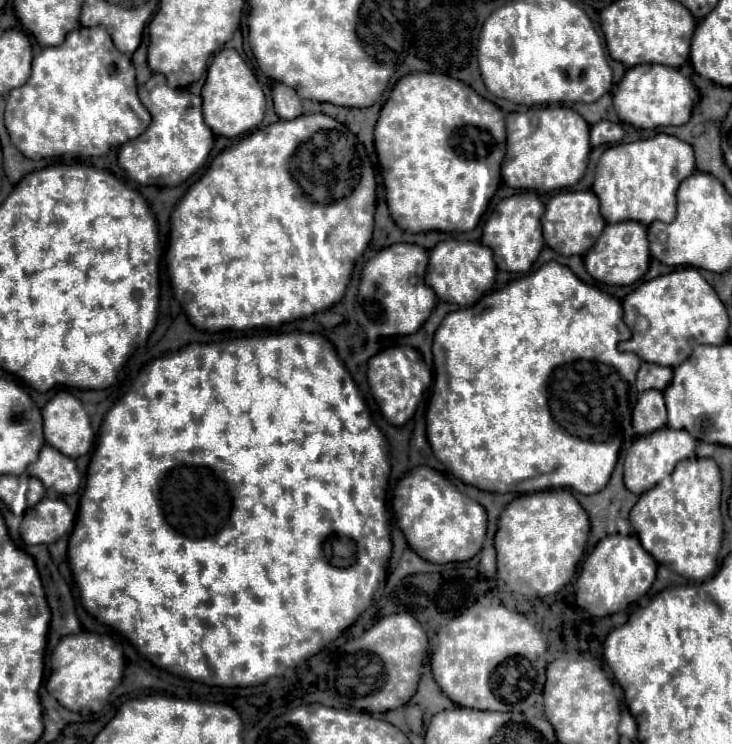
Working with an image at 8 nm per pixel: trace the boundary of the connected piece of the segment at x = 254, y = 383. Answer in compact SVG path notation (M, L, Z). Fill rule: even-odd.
M294 331L238 337L223 342L192 343L180 351L166 353L141 369L132 389L106 413L100 427L100 437L86 475L86 489L80 497L75 525L68 539L70 569L80 589L82 605L100 623L124 633L142 657L178 677L218 687L252 687L266 683L270 677L281 677L288 667L296 667L340 637L340 633L354 625L368 609L368 599L372 603L374 589L382 575L382 561L390 559L392 549L384 515L388 473L386 439L372 423L358 387L322 335ZM324 541L336 557L346 559L350 551L354 555L356 549L356 561L340 561L344 565L338 561L334 565L328 557L324 561Z

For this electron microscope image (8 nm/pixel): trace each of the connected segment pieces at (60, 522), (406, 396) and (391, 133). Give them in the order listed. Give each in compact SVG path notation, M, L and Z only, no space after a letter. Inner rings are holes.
M46 497L24 513L20 535L26 545L54 543L72 527L72 515L62 499Z
M390 347L380 351L368 361L370 388L382 415L392 425L404 425L416 411L424 392L430 387L432 371L425 364L422 356L411 347Z
M412 73L396 83L384 103L374 129L374 145L384 177L386 203L400 229L410 233L464 233L480 223L500 185L500 163L506 147L504 113L458 79L442 73Z

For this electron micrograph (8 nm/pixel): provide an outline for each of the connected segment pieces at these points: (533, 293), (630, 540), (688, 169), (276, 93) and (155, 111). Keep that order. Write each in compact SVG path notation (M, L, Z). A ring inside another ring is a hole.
M556 261L544 263L538 271L524 277L512 279L504 289L484 295L476 305L448 313L434 333L432 353L434 353L434 393L430 399L430 409L426 417L426 433L436 459L450 471L456 479L466 485L478 487L488 493L532 493L544 489L574 489L584 495L598 493L610 481L614 465L618 461L618 451L622 445L622 421L626 413L632 413L636 403L636 373L640 369L640 359L634 353L618 351L620 341L628 341L632 331L622 319L622 304L616 297L586 285L580 281L566 265Z
M608 535L594 551L586 557L582 571L576 581L576 603L594 617L606 617L624 611L628 605L636 603L648 593L656 579L656 561L640 545L636 535Z
M658 133L652 139L642 139L634 143L620 143L606 149L596 167L596 181L592 191L600 199L600 213L608 223L618 221L640 221L642 225L650 225L652 221L670 223L676 217L676 189L688 175L694 173L694 151L688 143L680 141L678 137Z
M276 83L272 87L272 101L274 111L280 119L296 119L302 115L302 103L296 91L284 83Z
M154 73L148 83L138 87L140 101L152 115L150 127L136 139L124 143L118 153L118 165L126 171L128 179L138 185L176 187L192 177L210 155L214 133L202 117L202 97L192 95L188 89L168 87L164 75Z

